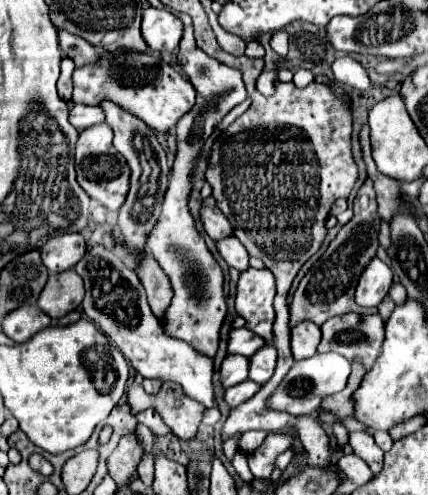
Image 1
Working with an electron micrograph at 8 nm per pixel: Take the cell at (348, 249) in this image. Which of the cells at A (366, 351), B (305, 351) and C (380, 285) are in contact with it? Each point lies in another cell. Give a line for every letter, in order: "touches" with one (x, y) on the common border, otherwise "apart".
A: touches (347, 313)
B: touches (307, 320)
C: touches (356, 286)

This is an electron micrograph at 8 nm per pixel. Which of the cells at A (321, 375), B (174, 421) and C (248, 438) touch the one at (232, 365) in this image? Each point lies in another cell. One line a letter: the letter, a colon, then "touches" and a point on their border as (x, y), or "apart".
A: apart
B: apart
C: apart

